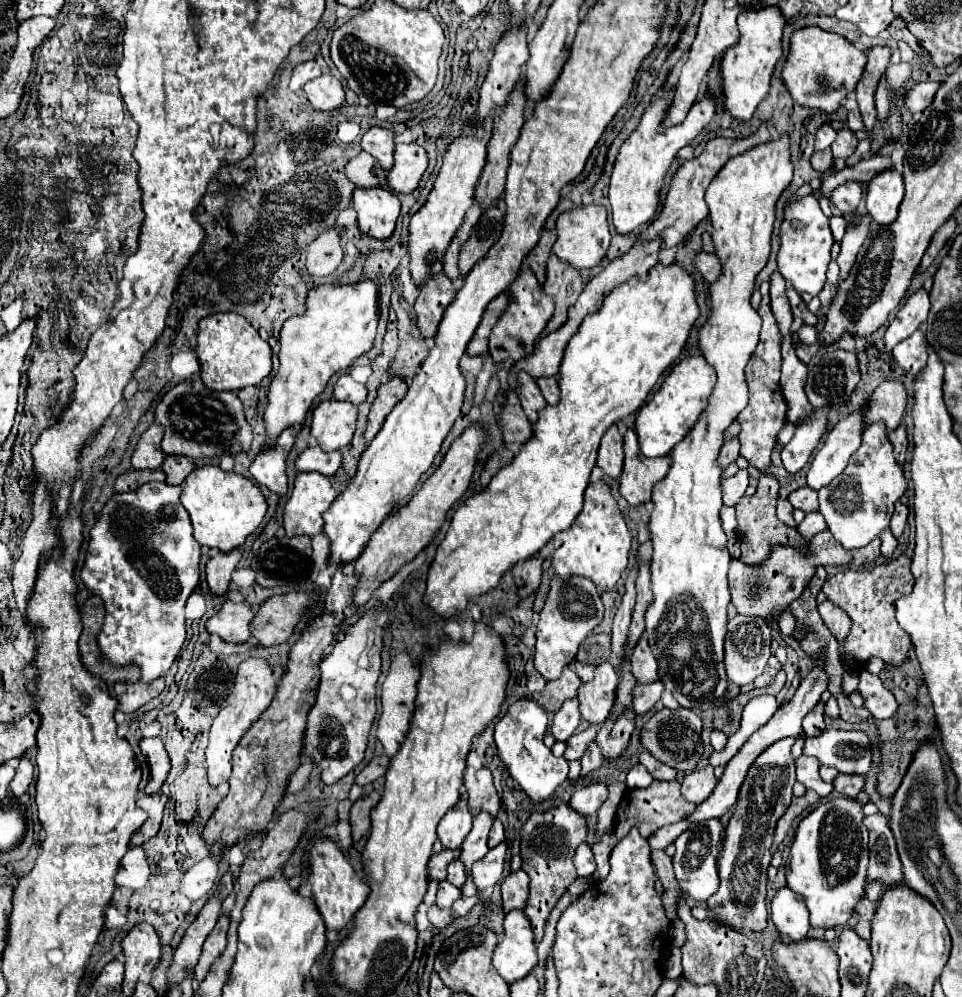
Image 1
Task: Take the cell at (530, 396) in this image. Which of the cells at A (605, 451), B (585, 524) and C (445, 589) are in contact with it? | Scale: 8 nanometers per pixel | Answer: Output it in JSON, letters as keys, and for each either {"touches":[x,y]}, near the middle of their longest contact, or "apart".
{"A":"apart","B":"apart","C":{"touches":[539,414]}}

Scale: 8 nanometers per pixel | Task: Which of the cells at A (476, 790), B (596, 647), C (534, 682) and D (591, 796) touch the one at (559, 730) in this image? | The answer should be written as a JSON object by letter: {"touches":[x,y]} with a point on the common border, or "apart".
{"A":"apart","B":"apart","C":"apart","D":"apart"}

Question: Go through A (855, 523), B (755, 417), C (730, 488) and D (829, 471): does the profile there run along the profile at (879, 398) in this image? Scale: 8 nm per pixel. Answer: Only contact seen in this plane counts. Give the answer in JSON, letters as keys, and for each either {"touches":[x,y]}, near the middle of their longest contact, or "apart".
{"A":{"touches":[878,421]},"B":"apart","C":"apart","D":{"touches":[863,418]}}

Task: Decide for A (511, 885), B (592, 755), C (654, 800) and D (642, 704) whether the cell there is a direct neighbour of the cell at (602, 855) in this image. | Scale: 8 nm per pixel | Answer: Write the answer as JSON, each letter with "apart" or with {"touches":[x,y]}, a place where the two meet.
{"A":"apart","B":"apart","C":{"touches":[614,835]},"D":"apart"}

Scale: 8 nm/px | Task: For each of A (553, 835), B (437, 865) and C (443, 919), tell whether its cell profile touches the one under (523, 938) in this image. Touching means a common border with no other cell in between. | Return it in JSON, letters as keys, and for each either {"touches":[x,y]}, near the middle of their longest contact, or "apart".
{"A":{"touches":[531,926]},"B":"apart","C":"apart"}

